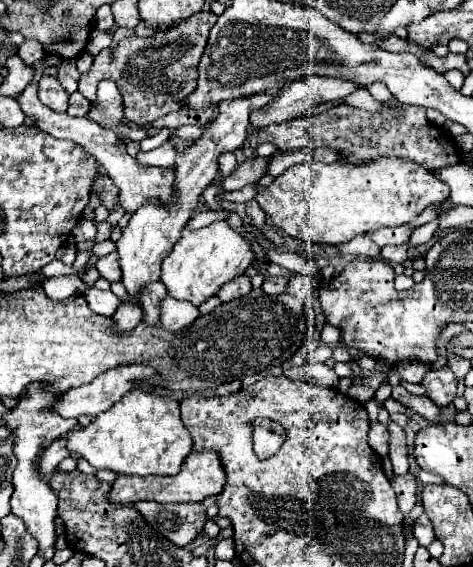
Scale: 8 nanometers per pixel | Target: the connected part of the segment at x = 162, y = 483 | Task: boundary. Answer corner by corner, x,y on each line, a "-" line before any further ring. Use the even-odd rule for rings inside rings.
192,452
176,476
120,476
112,484
110,500
116,504
134,504
138,500
154,502
202,502
206,496
220,494
224,488
224,466
216,452

